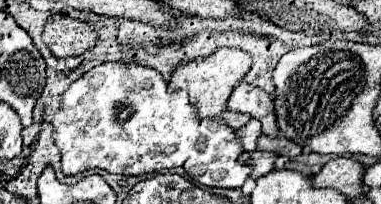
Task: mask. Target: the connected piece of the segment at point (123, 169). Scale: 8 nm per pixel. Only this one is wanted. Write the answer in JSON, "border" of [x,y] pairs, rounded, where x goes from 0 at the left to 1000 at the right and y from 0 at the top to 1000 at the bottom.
{"border":[[[268,309],[163,466],[163,525],[142,583],[142,691],[163,750],[163,848],[199,858],[231,828],[278,828],[320,858],[399,858],[420,828],[451,828],[488,799],[499,721],[520,691],[525,583],[493,495],[488,446],[441,446],[436,397],[409,338],[352,309]]]}

